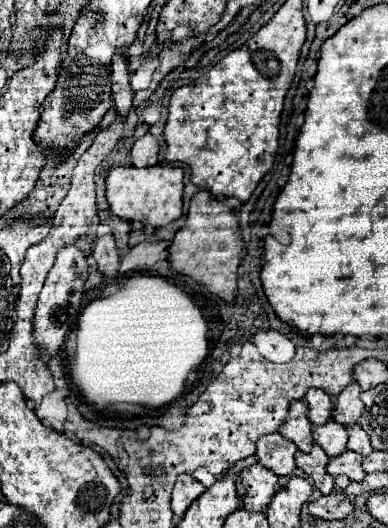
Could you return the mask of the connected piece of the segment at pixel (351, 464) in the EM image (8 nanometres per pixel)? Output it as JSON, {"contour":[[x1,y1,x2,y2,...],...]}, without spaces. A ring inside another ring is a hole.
{"contour":[[344,451,342,455,330,459,326,471,332,477,348,475,352,481,362,481,366,477,366,473,362,469,362,455,360,453,354,453,354,451]]}

